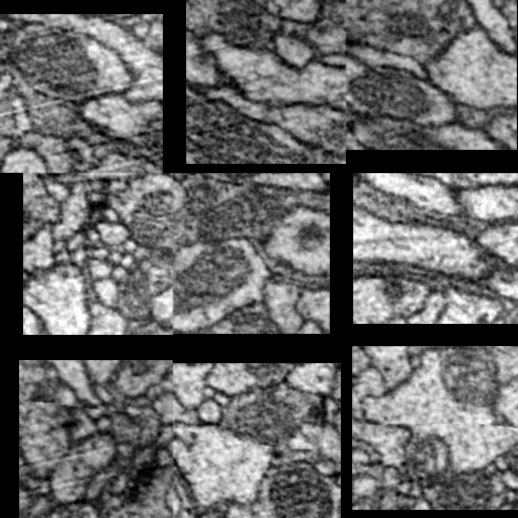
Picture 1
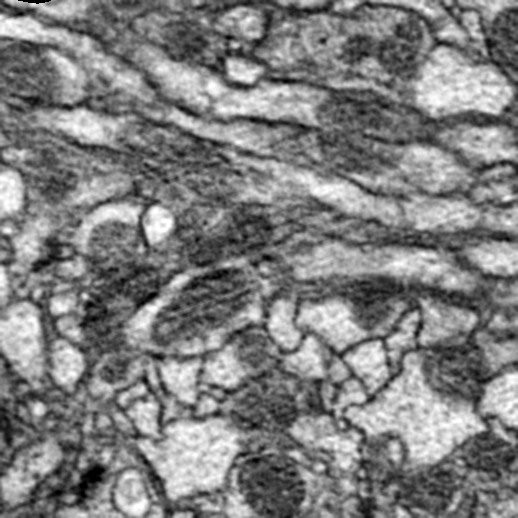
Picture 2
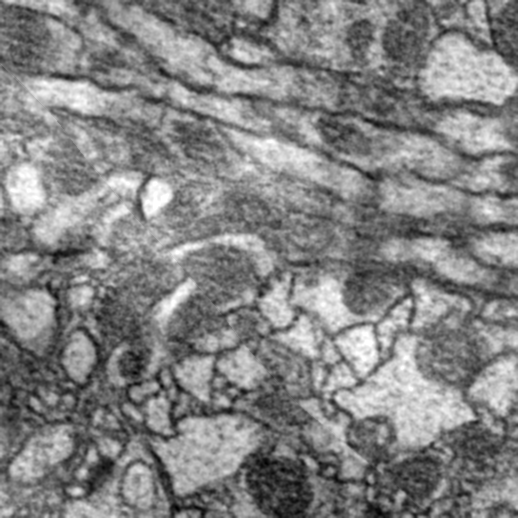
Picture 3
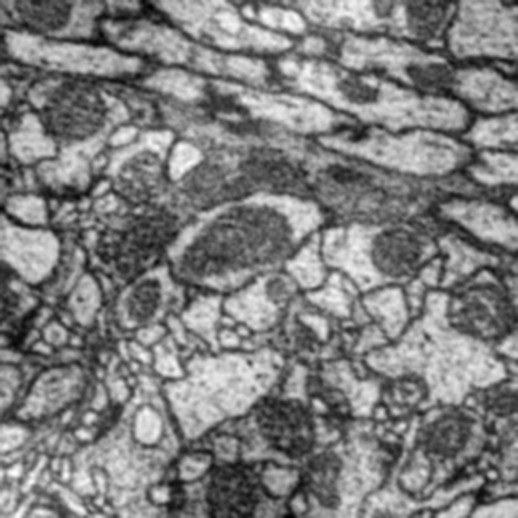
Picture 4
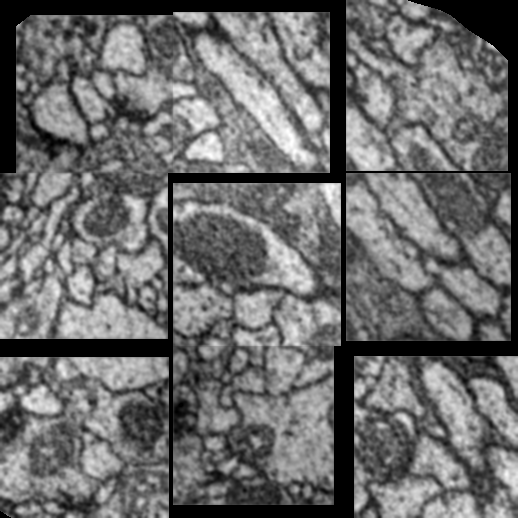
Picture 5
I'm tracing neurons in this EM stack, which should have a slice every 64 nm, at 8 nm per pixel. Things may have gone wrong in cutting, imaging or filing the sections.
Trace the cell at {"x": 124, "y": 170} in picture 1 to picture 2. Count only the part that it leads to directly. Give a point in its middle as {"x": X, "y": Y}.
{"x": 104, "y": 187}

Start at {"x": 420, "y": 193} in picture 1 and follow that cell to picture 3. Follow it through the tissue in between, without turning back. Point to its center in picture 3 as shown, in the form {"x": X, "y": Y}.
{"x": 281, "y": 155}

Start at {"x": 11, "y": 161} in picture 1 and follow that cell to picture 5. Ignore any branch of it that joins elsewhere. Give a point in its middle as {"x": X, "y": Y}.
{"x": 123, "y": 44}

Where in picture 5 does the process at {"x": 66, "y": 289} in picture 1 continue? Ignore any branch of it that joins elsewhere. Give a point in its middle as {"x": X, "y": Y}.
{"x": 55, "y": 115}

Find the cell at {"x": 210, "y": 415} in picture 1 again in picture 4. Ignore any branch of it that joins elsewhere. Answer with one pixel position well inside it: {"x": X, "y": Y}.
{"x": 229, "y": 340}

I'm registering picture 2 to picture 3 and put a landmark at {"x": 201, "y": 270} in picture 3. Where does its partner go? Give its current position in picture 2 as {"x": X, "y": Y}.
{"x": 207, "y": 293}

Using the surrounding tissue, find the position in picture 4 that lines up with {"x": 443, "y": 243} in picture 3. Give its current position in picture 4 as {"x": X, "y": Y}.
{"x": 471, "y": 202}

